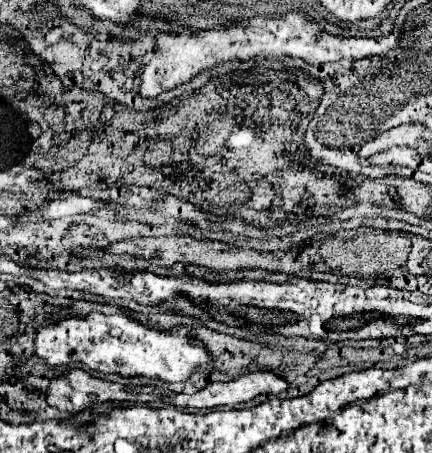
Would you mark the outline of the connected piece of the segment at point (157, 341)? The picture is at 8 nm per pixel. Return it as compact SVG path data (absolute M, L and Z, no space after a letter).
M91 314L85 320L67 318L51 326L39 326L35 338L35 352L47 364L71 364L83 362L87 368L97 372L121 374L121 376L149 376L163 378L169 382L185 382L191 378L195 368L213 372L211 356L201 342L189 340L191 328L165 334L153 328L145 328L125 314Z

